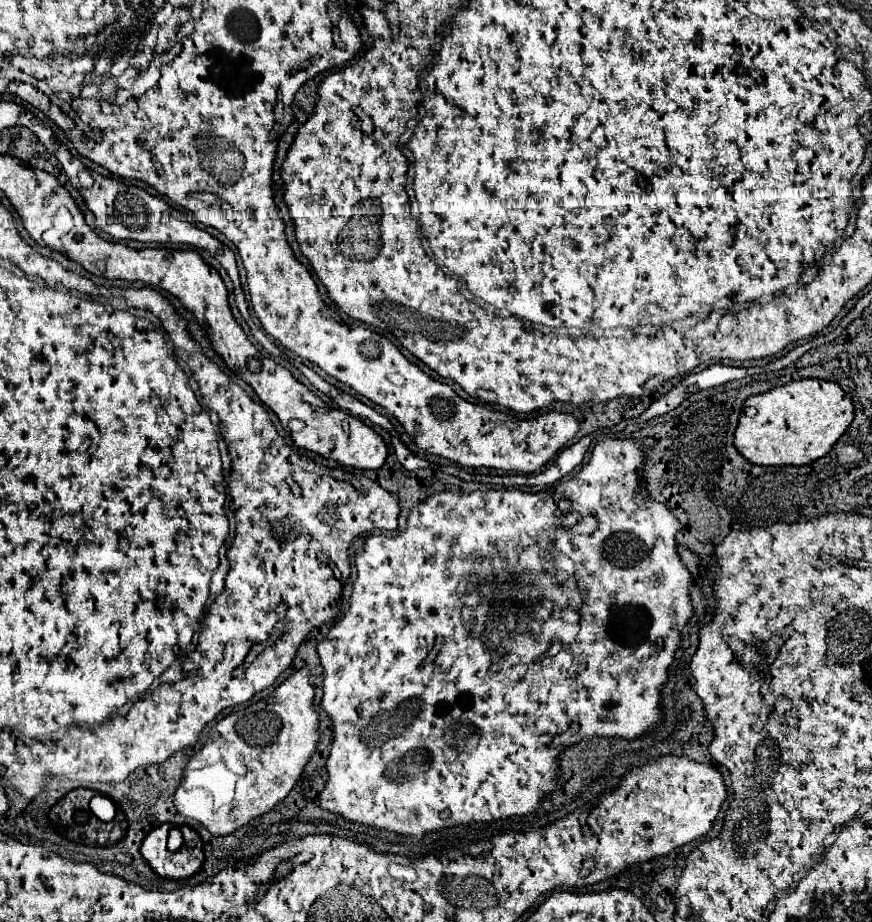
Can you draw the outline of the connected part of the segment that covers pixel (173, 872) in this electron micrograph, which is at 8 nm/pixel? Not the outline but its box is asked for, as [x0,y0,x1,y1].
[141,824,203,880]

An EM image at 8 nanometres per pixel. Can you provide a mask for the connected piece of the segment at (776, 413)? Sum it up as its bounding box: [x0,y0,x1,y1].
[735,378,853,466]

